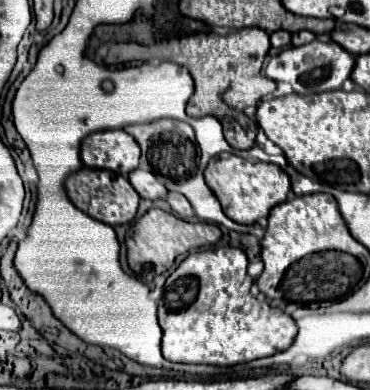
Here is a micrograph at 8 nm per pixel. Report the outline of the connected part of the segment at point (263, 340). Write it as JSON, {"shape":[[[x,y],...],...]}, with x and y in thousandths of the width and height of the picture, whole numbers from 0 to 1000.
{"shape":[[[595,633],[568,636],[562,644],[535,644],[535,649],[519,649],[508,654],[476,690],[470,700],[449,715],[449,736],[443,736],[443,756],[438,767],[427,772],[427,823],[432,823],[432,838],[438,838],[438,905],[454,926],[476,931],[514,931],[514,933],[557,933],[557,936],[600,936],[600,941],[622,941],[622,936],[643,936],[643,931],[665,931],[665,926],[681,926],[681,921],[703,921],[703,915],[730,915],[741,905],[757,905],[757,900],[773,900],[795,869],[800,869],[800,823],[778,808],[778,803],[762,803],[751,792],[741,792],[724,772],[697,772],[681,751],[676,751],[676,731],[681,731],[681,710],[665,700],[665,685],[670,685],[670,659],[659,654],[659,644],[649,638],[632,638],[632,633]]]}

